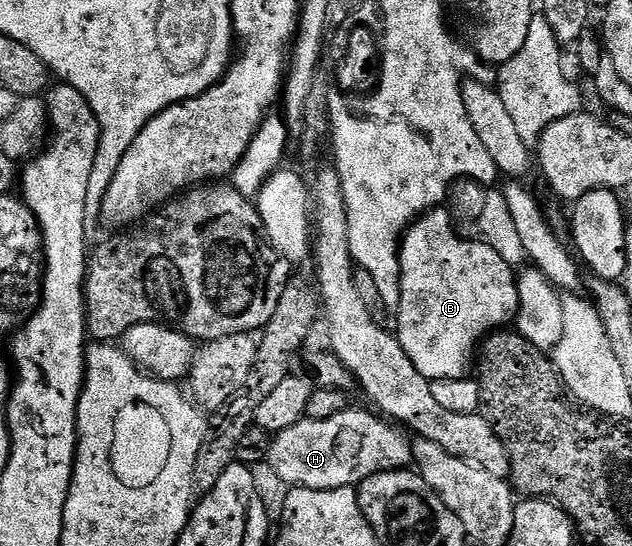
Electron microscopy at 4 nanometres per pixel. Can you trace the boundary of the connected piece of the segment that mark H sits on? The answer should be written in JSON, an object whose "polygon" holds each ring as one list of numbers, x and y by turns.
{"polygon":[[350,408,339,412,339,416,331,416,331,420,303,420,275,435,269,444,267,461,271,468,275,468,275,472,279,472,279,476,283,476,289,487,303,490,334,490,344,486,356,488,363,480,379,472,408,467,413,462,410,435,392,421,386,420,380,413,374,413]]}

